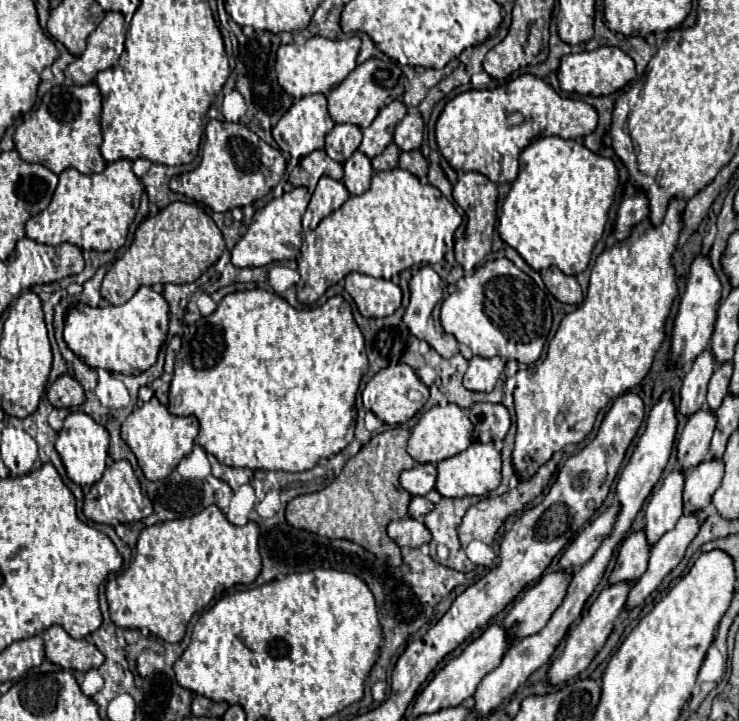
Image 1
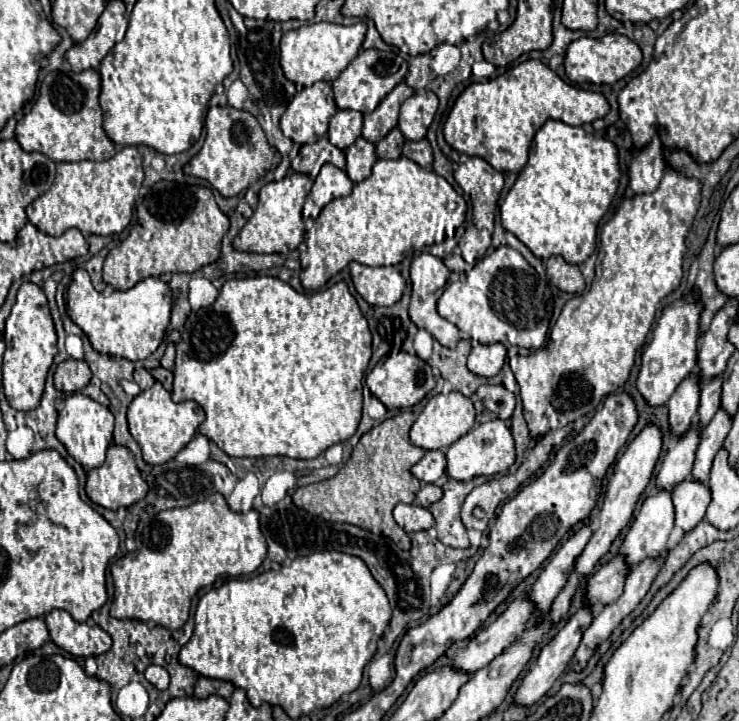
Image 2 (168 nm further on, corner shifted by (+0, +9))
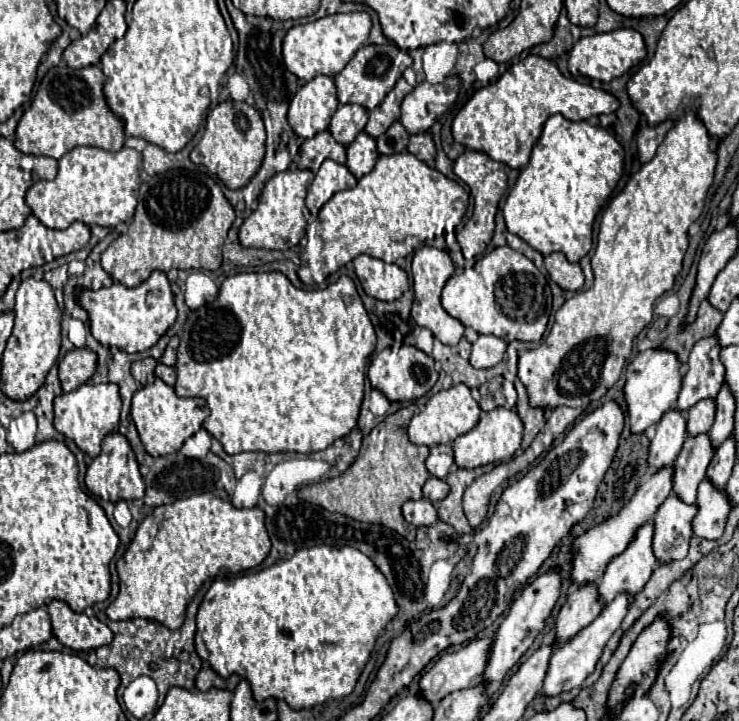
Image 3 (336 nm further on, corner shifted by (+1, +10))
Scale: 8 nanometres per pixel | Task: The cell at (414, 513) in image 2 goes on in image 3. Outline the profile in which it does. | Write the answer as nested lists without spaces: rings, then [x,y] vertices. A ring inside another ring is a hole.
[[[418,499],[418,501],[406,501],[402,505],[402,515],[408,523],[412,523],[414,527],[422,527],[422,525],[434,525],[438,521],[436,509],[432,507],[432,503],[428,499]]]

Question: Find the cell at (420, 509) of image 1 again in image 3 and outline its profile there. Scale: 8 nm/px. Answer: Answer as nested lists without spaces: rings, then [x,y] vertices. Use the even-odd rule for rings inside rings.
[[[430,477],[422,487],[422,497],[428,501],[438,501],[438,499],[444,499],[448,495],[448,491],[450,491],[450,487],[446,481]]]

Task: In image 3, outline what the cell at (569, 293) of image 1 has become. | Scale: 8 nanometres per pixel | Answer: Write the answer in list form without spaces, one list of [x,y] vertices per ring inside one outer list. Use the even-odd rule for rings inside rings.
[[[552,253],[544,257],[544,267],[550,277],[566,291],[578,291],[584,285],[584,273],[578,263],[570,263],[562,253]]]

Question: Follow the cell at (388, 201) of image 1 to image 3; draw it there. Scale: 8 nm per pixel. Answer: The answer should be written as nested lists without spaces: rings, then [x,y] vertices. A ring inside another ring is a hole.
[[[404,151],[394,155],[380,155],[372,173],[364,175],[356,187],[334,193],[332,199],[320,209],[318,219],[308,225],[306,229],[308,243],[300,255],[298,277],[304,285],[320,285],[328,275],[332,275],[334,271],[338,271],[356,257],[352,261],[354,271],[366,295],[380,301],[396,301],[404,293],[404,289],[408,289],[408,275],[398,265],[394,265],[394,261],[410,255],[420,245],[432,241],[437,236],[444,237],[445,249],[456,243],[456,226],[461,223],[468,209],[468,199],[469,194],[456,181],[444,177],[436,169],[430,169],[424,161],[416,159],[412,153]]]

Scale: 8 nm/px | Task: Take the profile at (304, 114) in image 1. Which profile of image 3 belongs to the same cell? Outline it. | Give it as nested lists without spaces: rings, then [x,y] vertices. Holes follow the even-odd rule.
[[[318,75],[294,95],[288,109],[288,123],[298,137],[310,139],[328,129],[336,109],[338,99],[334,81],[326,75]]]

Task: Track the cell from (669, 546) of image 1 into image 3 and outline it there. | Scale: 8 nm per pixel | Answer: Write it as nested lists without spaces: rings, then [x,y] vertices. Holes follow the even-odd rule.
[[[618,593],[618,597],[614,597],[612,603],[604,605],[602,613],[598,619],[594,619],[586,629],[582,629],[582,633],[578,633],[578,637],[574,637],[574,641],[566,641],[566,645],[560,645],[552,659],[550,659],[550,667],[548,667],[548,675],[544,679],[544,687],[542,687],[542,695],[558,695],[562,691],[570,691],[578,685],[582,685],[582,681],[594,671],[596,661],[602,655],[604,645],[608,643],[608,639],[612,637],[612,633],[620,627],[622,619],[626,617],[626,611],[632,603],[632,595],[630,593]]]

